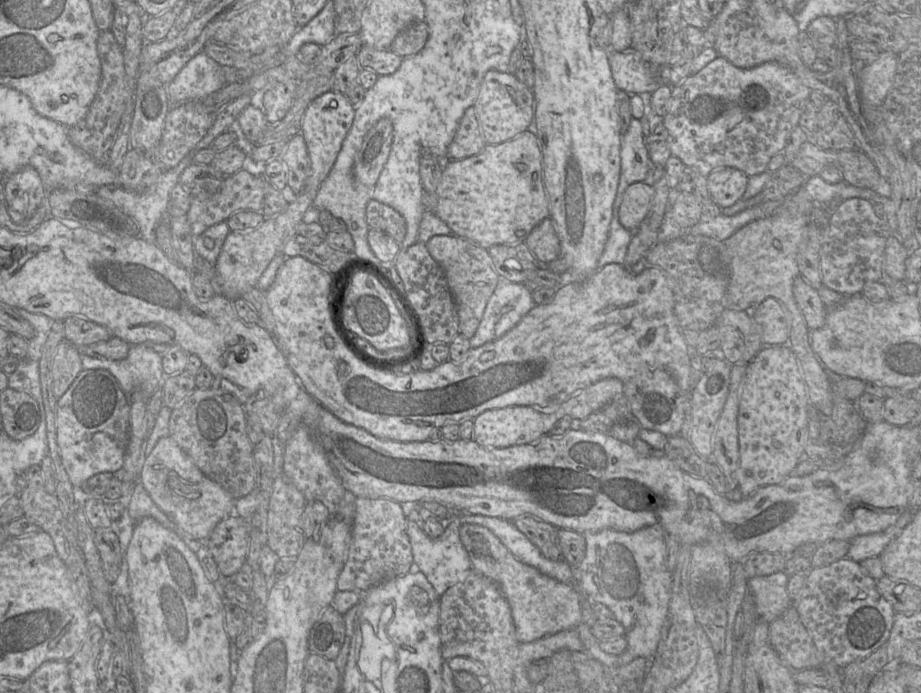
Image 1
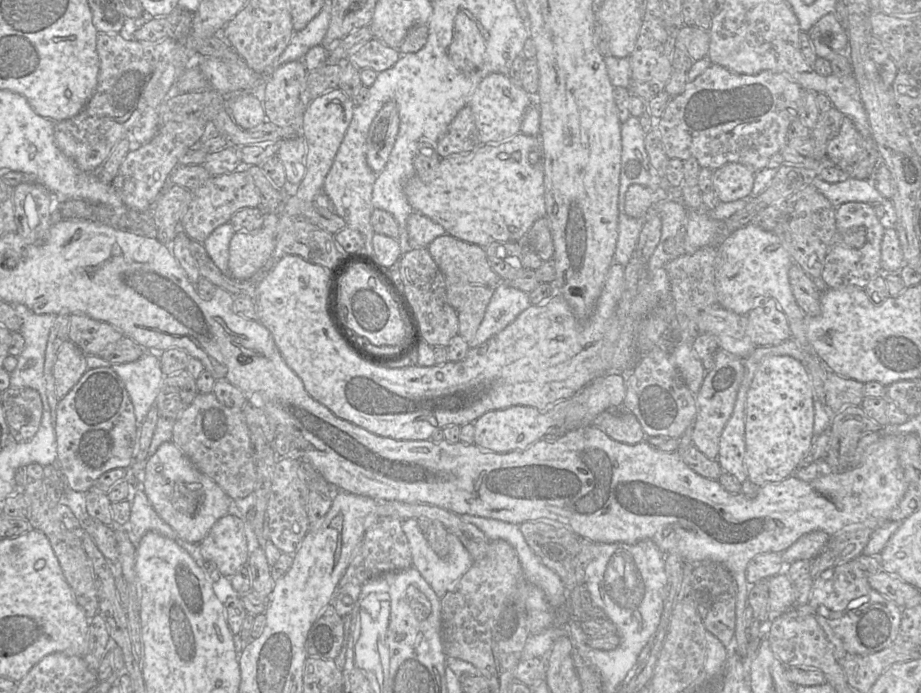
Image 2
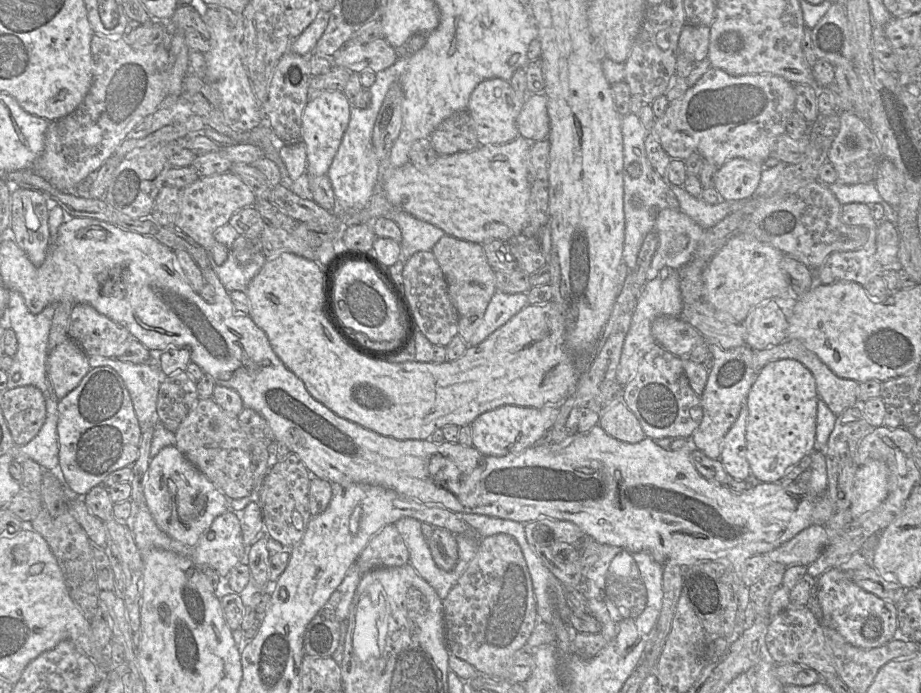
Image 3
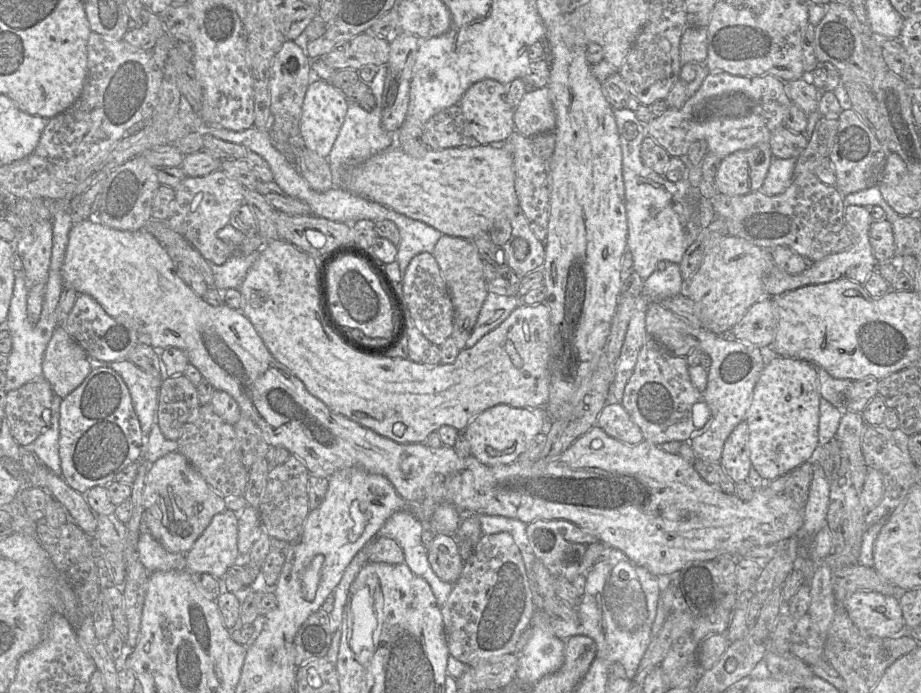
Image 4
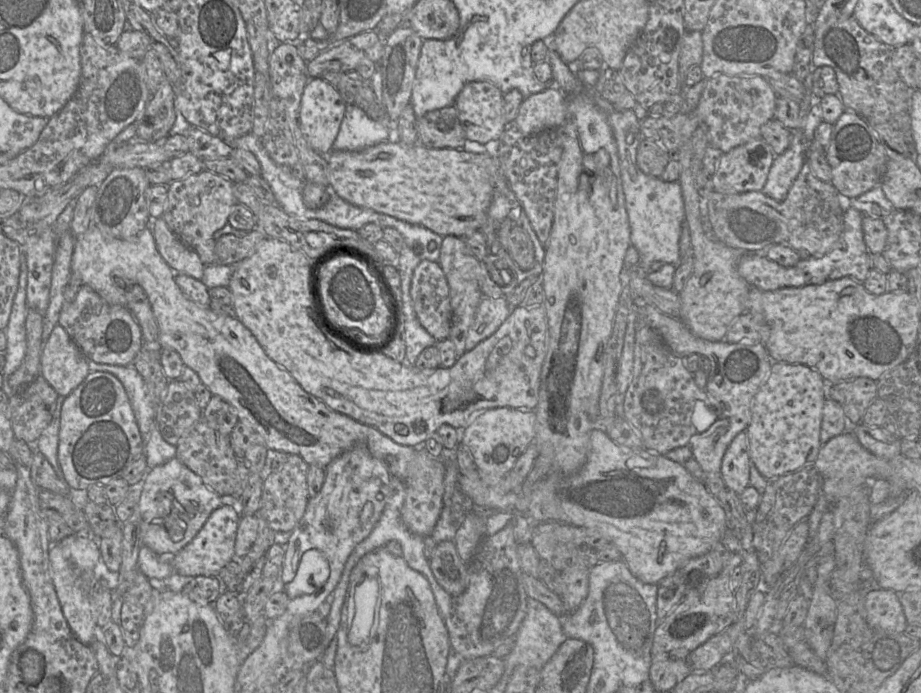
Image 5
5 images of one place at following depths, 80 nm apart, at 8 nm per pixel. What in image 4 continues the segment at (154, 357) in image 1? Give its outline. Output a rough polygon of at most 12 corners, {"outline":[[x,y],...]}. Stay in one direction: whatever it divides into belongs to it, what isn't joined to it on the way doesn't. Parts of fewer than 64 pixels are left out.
{"outline":[[89,357],[91,369],[109,367],[129,390],[141,430],[157,422],[162,380],[128,359]]}

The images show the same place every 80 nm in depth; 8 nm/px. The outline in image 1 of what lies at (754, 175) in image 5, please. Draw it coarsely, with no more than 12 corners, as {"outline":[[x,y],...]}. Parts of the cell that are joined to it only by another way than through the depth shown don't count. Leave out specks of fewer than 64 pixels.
{"outline":[[736,168],[714,170],[710,198],[724,209],[742,199],[749,176]]}

